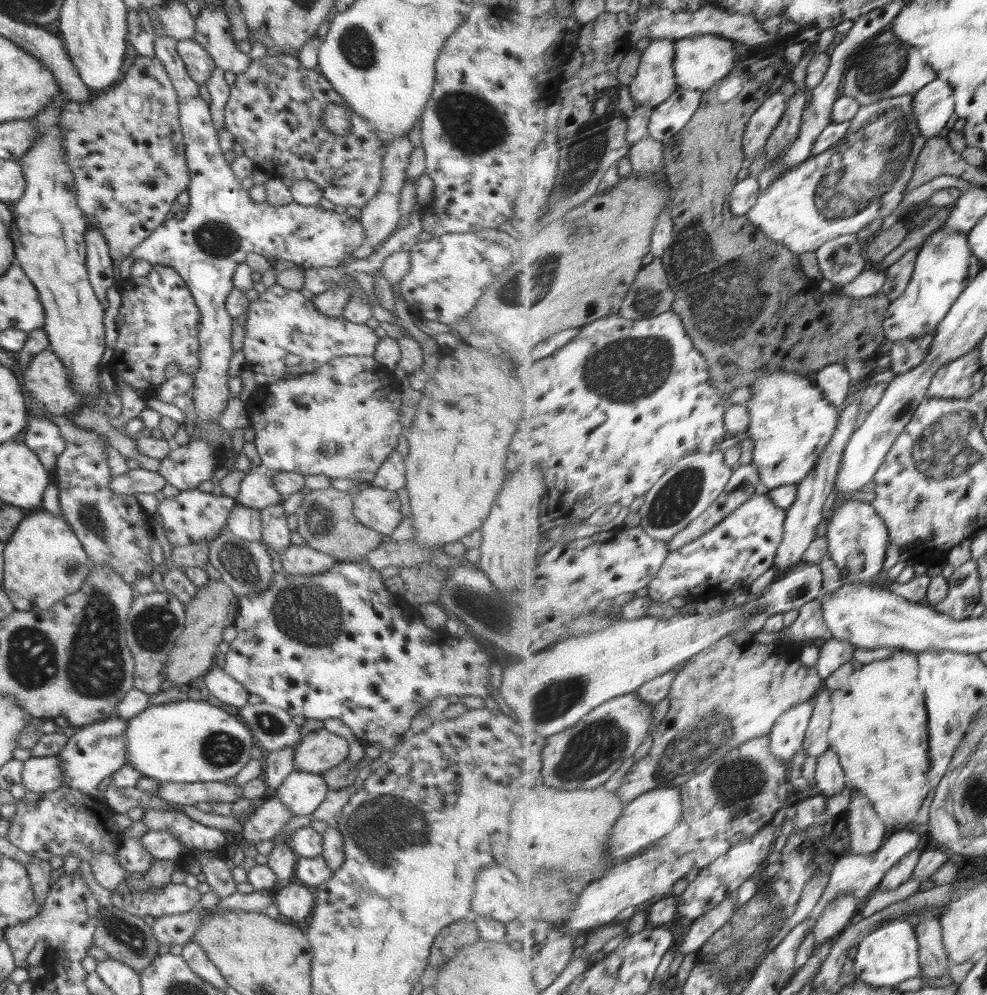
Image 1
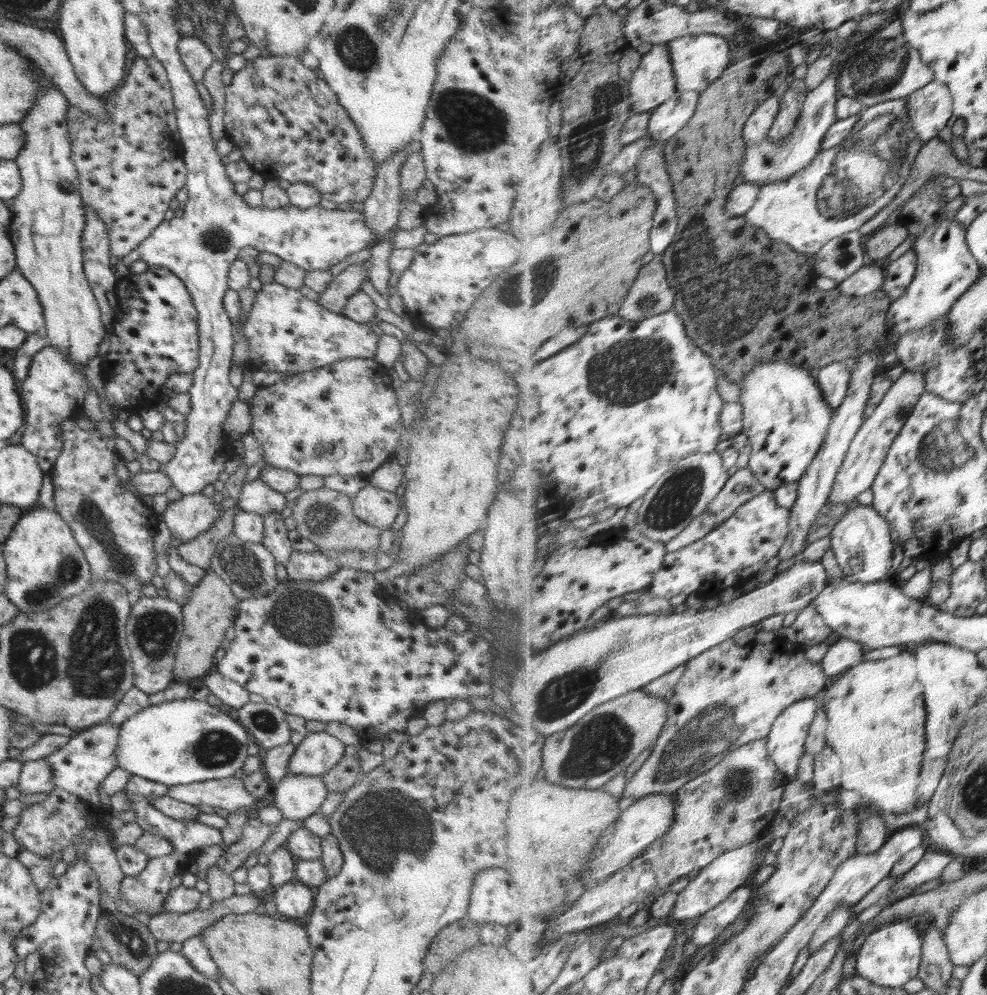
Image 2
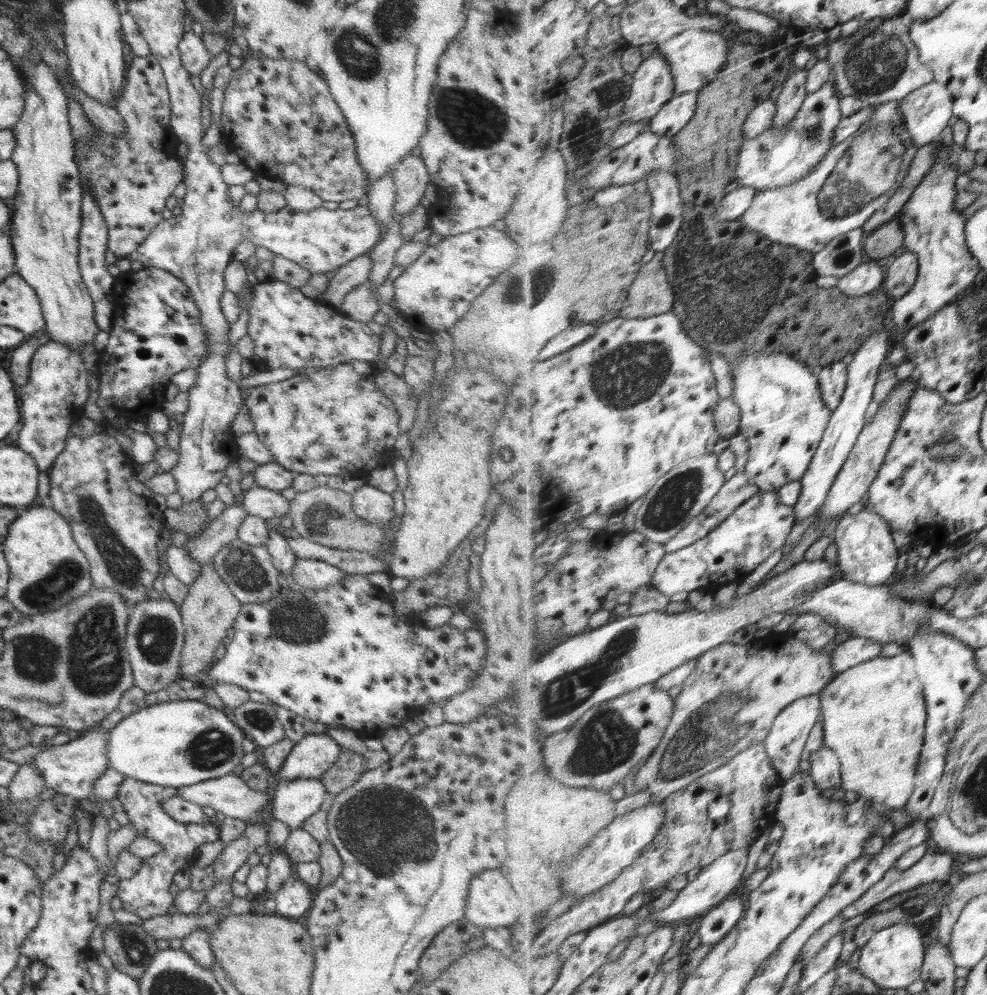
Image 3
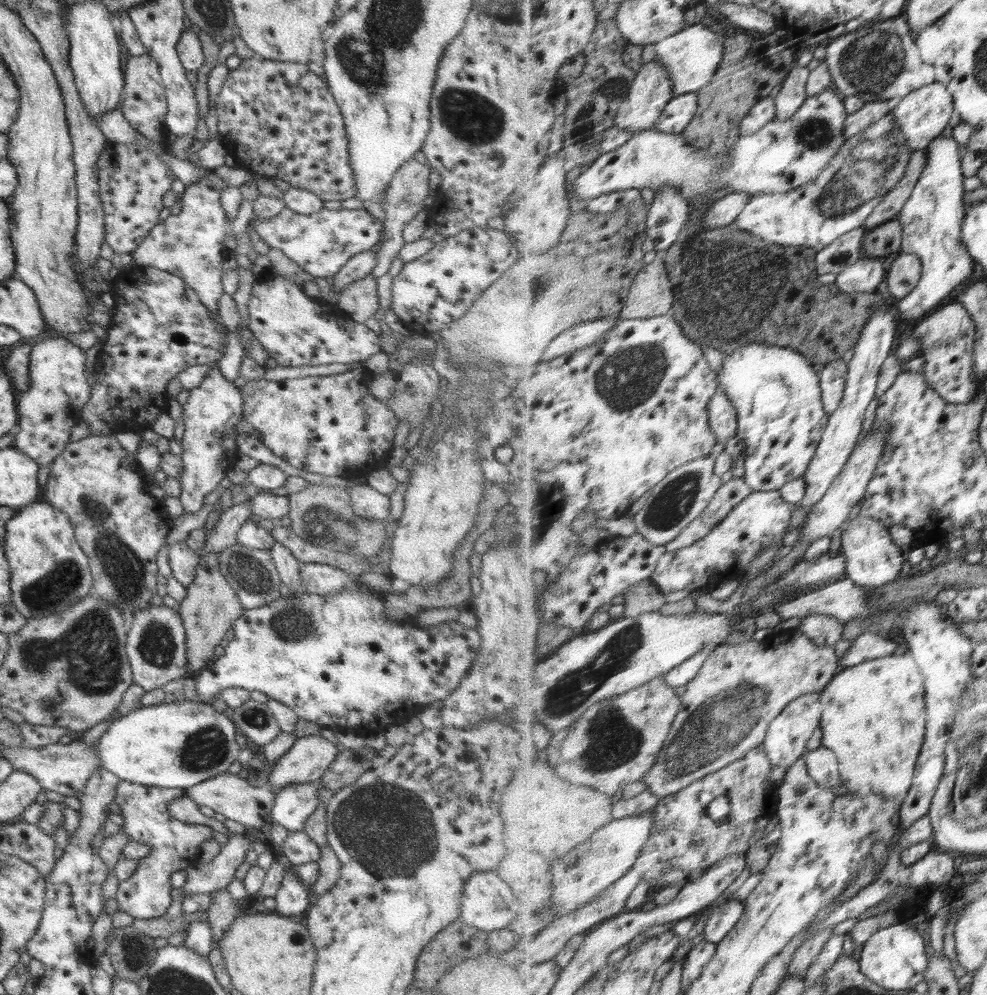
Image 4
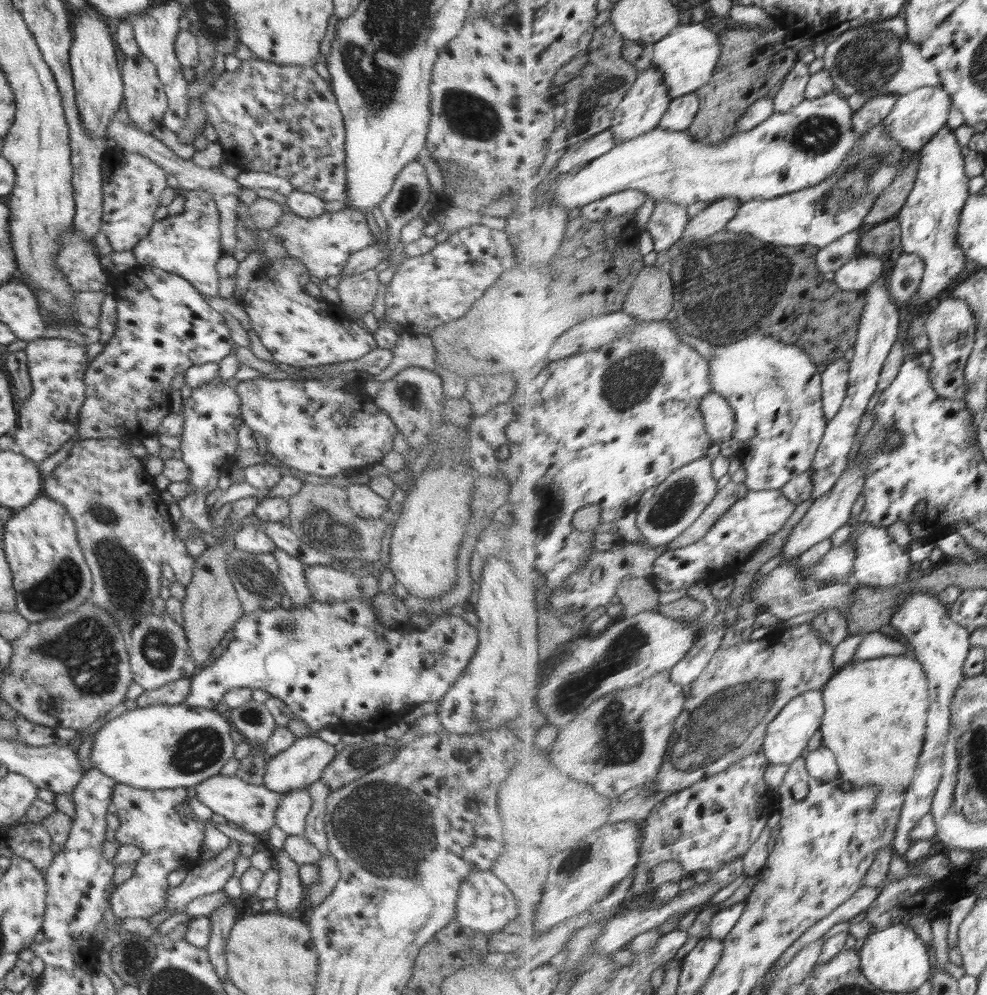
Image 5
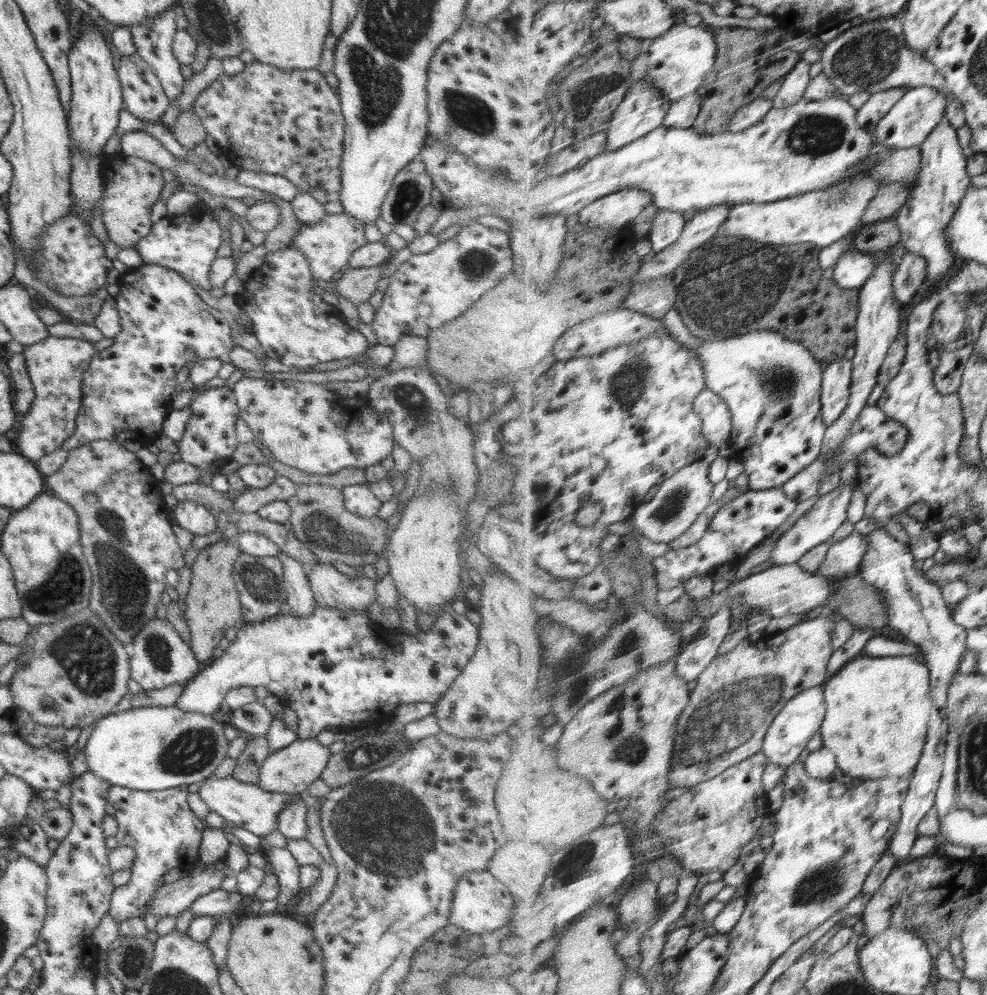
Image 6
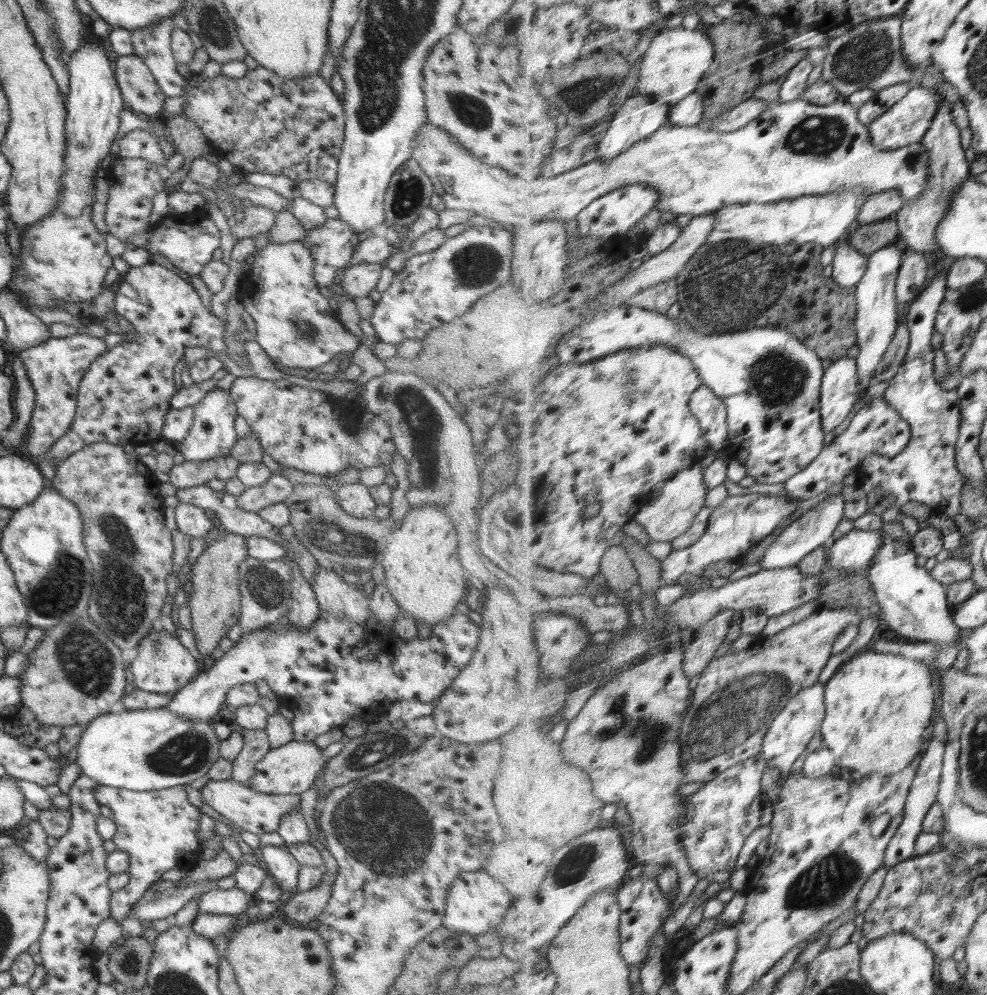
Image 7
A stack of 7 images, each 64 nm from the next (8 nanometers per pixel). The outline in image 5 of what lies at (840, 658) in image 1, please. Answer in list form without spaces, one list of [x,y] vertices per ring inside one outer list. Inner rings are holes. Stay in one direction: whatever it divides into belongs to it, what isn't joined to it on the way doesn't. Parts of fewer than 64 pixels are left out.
[[[882,632],[869,633],[860,648],[857,648],[852,664],[886,656],[904,655],[908,652],[908,645],[904,645],[902,640],[884,636]]]

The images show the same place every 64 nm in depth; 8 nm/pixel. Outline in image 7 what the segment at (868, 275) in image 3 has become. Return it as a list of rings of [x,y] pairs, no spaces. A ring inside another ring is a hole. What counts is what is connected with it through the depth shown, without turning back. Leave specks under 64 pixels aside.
[[[843,237],[836,246],[833,278],[842,286],[858,286],[865,279],[870,257],[851,246],[849,237]]]

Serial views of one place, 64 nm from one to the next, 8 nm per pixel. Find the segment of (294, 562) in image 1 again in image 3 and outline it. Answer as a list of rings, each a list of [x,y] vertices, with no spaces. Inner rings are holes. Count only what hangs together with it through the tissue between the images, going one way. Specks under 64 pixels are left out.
[[[297,558],[291,570],[293,582],[306,590],[322,590],[340,582],[344,575],[344,571],[332,564],[313,558]]]

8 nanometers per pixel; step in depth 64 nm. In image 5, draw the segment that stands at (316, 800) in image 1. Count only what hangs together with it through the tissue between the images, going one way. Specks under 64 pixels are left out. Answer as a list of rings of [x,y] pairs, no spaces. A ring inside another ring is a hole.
[[[294,789],[282,793],[275,810],[276,825],[287,836],[304,835],[304,824],[311,806],[312,798],[308,789]]]

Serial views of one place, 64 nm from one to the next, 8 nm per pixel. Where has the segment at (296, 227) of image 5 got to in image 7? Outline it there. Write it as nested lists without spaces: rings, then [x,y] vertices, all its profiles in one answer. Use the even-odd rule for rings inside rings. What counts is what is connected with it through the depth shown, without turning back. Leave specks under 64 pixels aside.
[[[340,217],[327,218],[320,228],[307,232],[302,245],[312,253],[313,275],[320,287],[334,284],[336,272],[352,260],[352,249],[360,243],[358,236]]]

